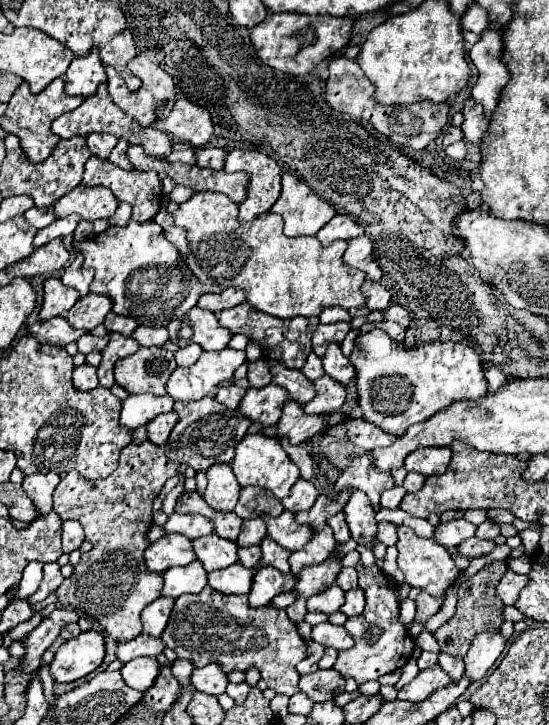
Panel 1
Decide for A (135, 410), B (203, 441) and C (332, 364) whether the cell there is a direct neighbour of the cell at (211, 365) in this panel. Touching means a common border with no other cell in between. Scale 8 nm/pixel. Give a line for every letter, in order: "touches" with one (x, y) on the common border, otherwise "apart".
A: touches (170, 397)
B: touches (193, 400)
C: apart

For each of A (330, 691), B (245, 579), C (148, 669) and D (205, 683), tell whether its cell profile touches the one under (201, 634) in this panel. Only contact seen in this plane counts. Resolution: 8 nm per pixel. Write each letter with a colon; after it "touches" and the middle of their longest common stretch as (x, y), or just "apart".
A: touches (297, 683)
B: touches (224, 593)
C: apart
D: touches (214, 662)

